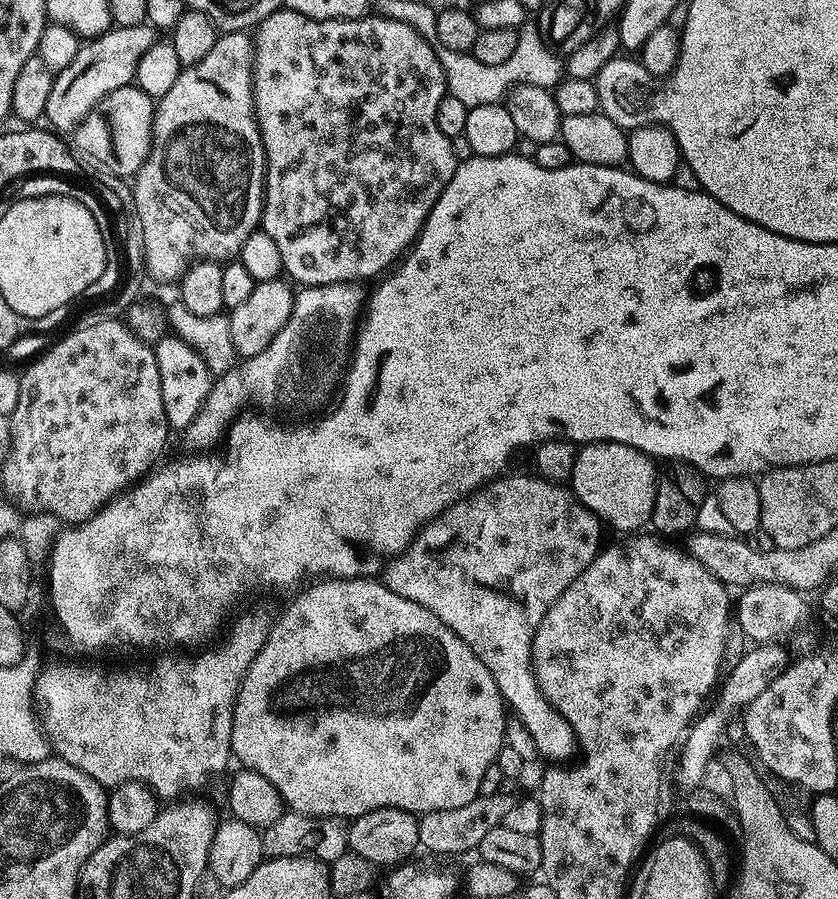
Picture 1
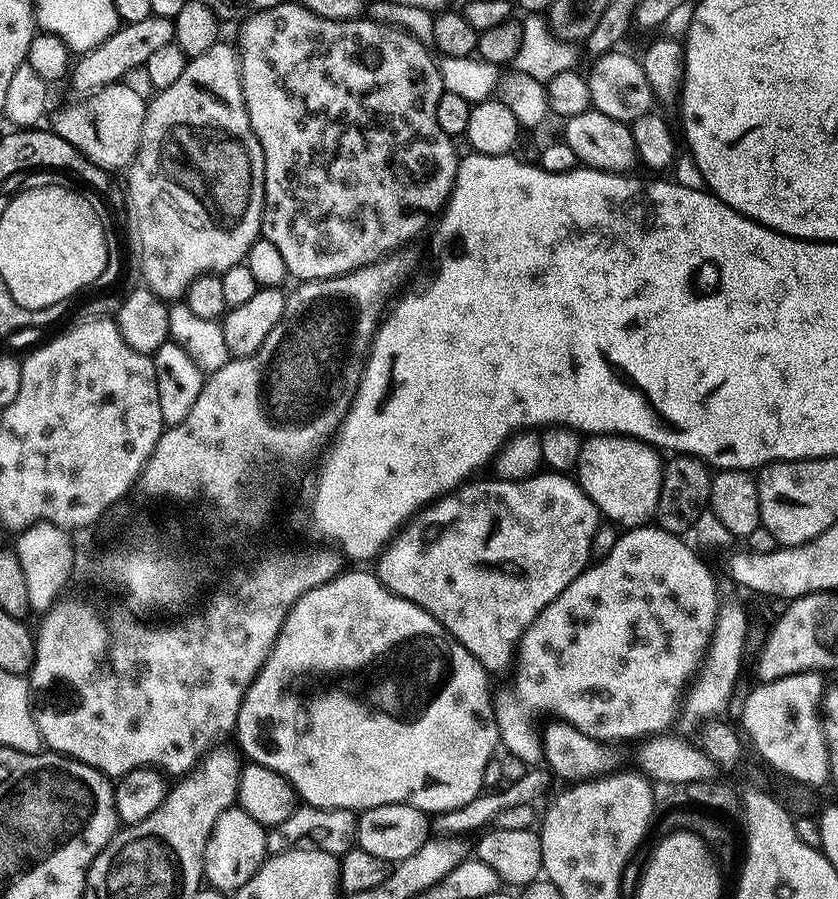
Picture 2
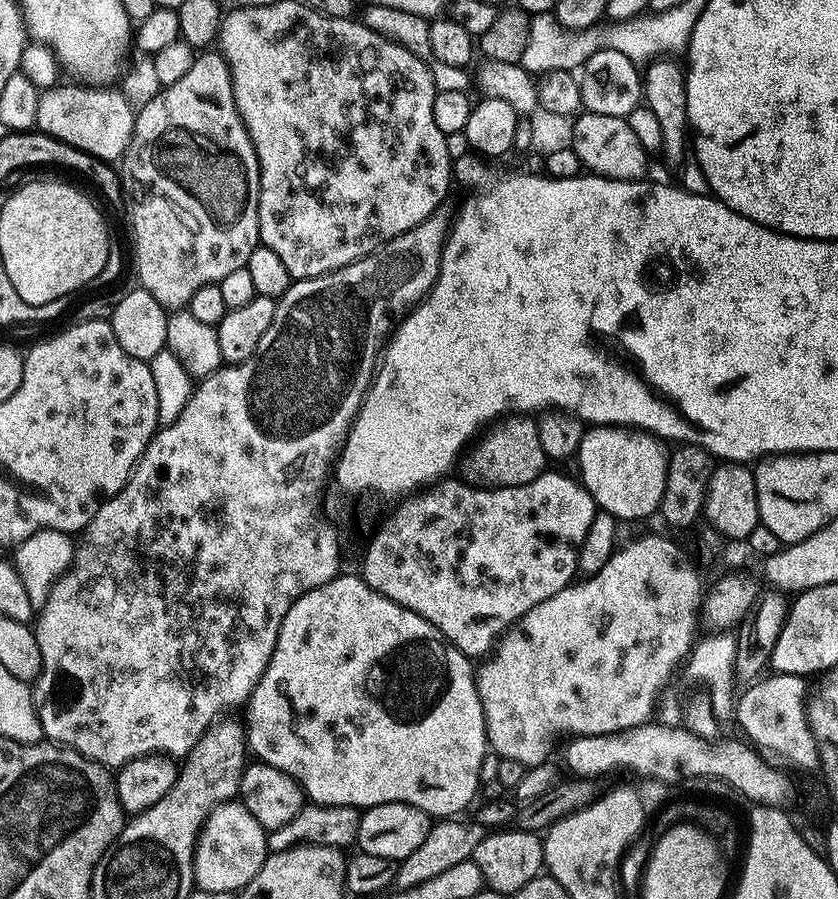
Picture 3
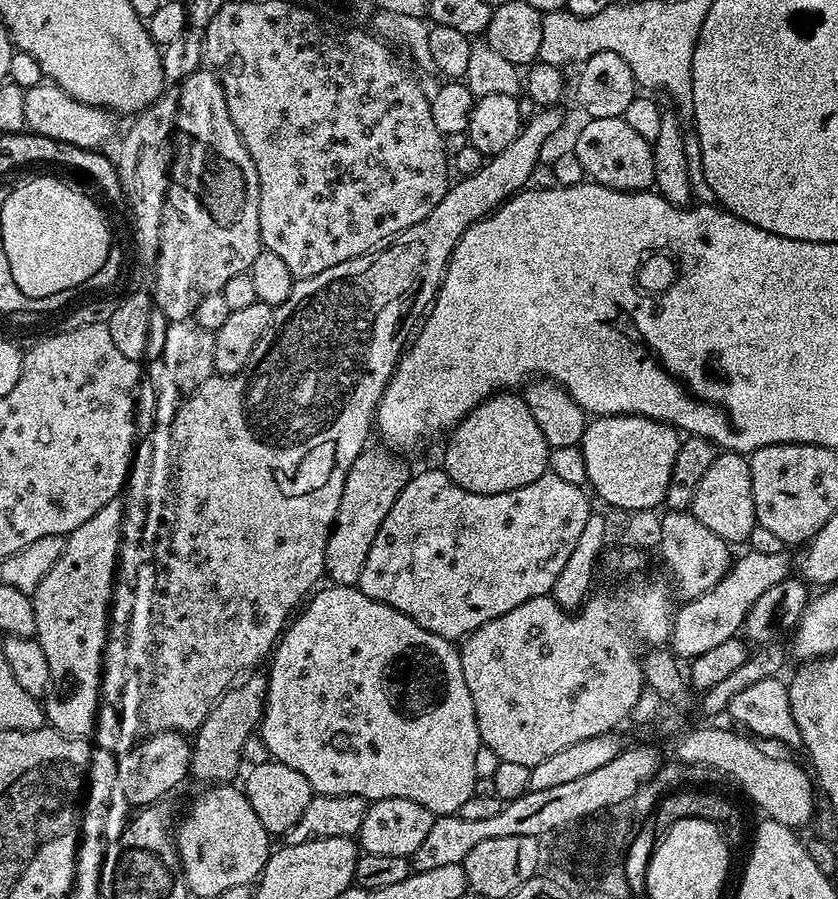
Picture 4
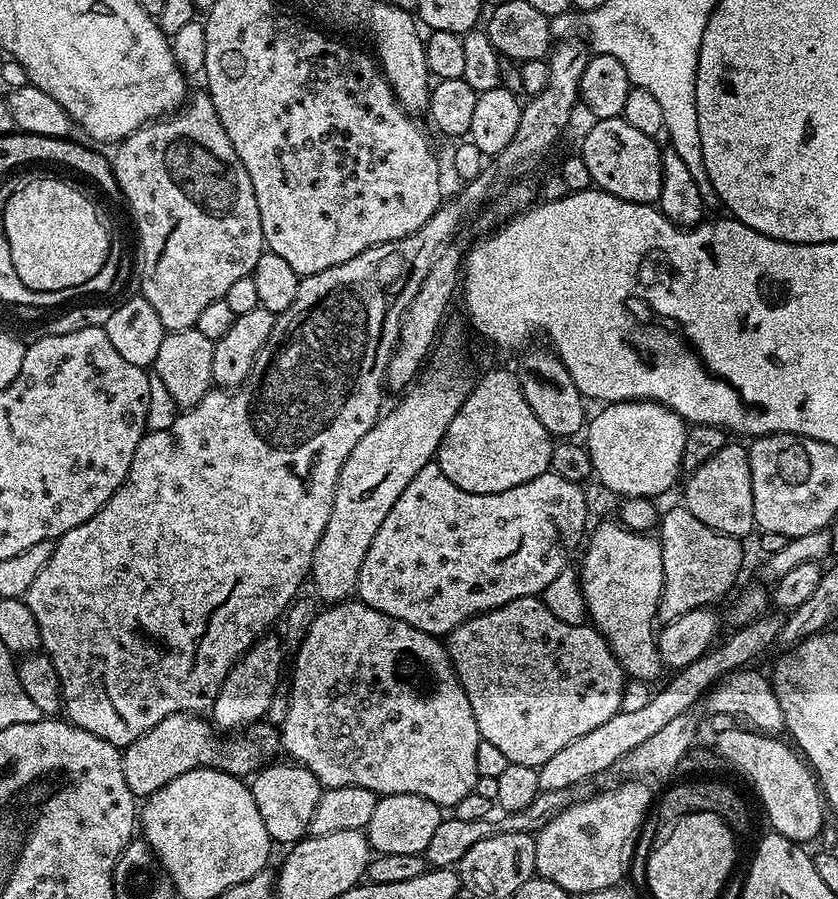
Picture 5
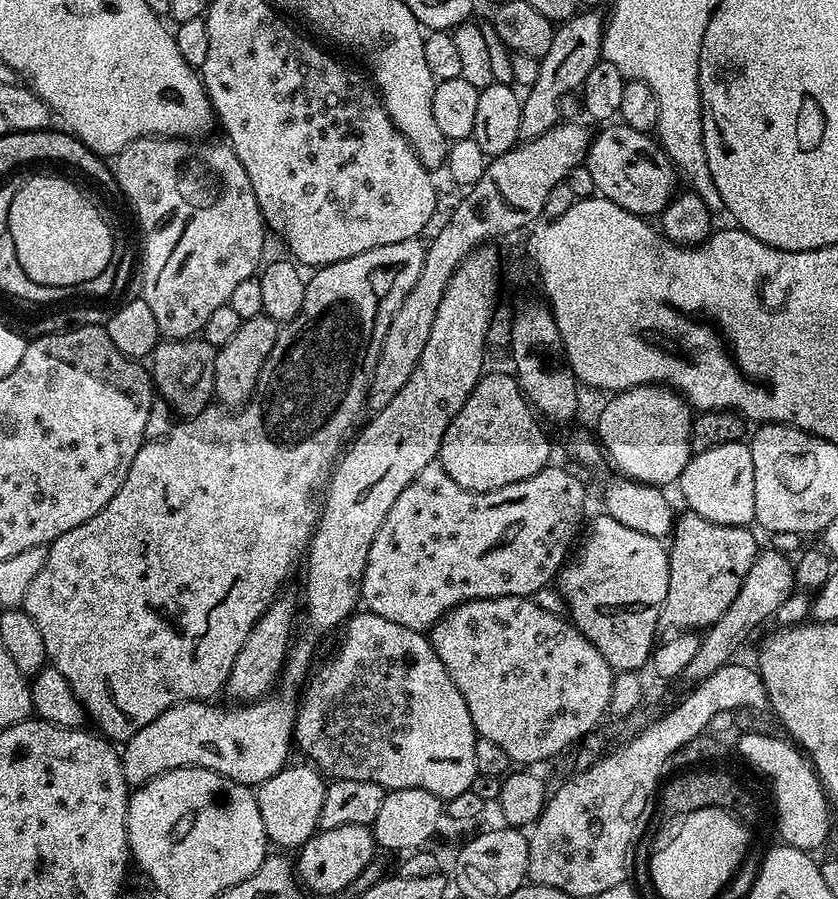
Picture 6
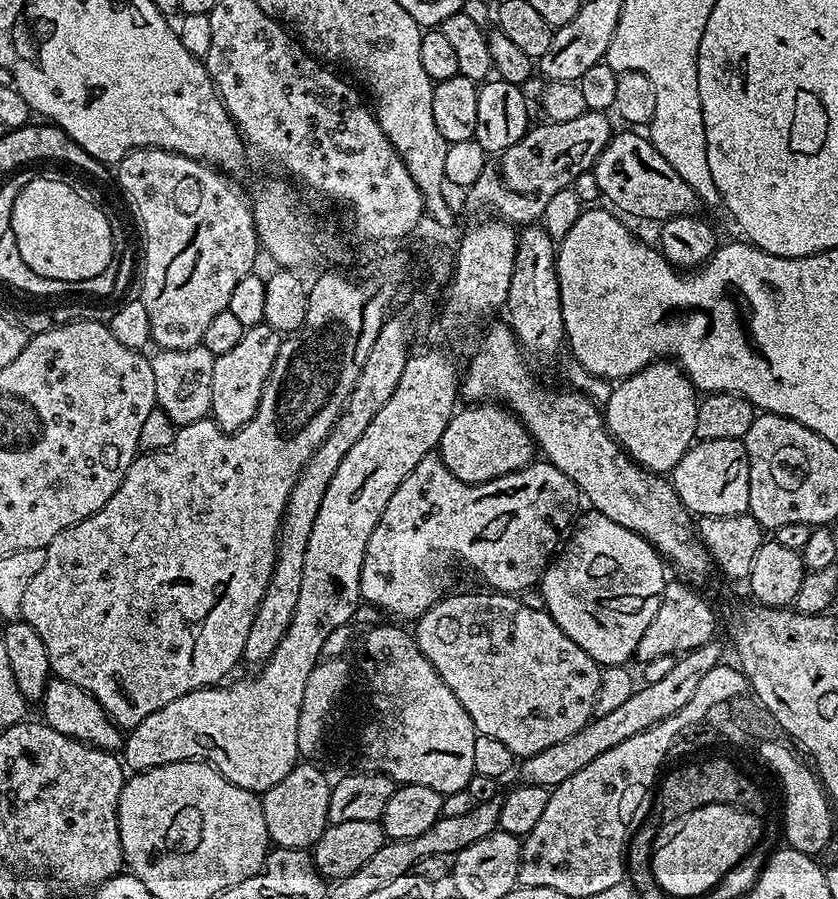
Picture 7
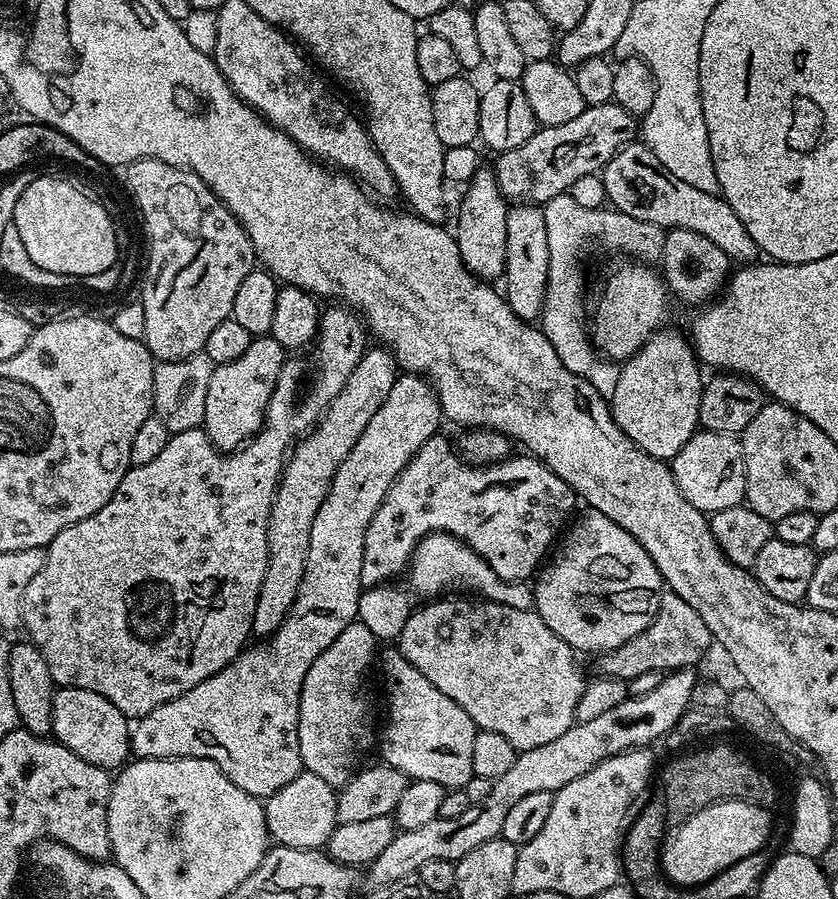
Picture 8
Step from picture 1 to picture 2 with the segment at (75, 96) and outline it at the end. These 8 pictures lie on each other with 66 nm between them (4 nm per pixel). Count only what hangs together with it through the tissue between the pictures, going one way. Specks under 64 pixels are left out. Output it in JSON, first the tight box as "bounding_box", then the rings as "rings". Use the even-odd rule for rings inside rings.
{"bounding_box":[70,16,176,94],"rings":[[[151,16],[143,22],[124,24],[106,42],[102,42],[91,52],[83,53],[80,60],[71,65],[70,79],[80,94],[91,94],[106,84],[115,84],[125,79],[131,68],[147,65],[150,54],[156,53],[161,46],[173,43],[176,38],[176,25],[165,16]]]}

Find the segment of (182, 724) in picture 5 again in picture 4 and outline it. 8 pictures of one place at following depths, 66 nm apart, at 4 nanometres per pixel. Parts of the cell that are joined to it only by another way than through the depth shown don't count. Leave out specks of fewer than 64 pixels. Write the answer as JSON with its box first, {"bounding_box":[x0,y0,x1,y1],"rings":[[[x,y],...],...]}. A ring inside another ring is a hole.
{"bounding_box":[117,732,192,806],"rings":[[[157,732],[117,759],[118,783],[130,806],[156,806],[163,796],[168,796],[184,779],[189,779],[192,767],[192,745],[183,732]]]}

